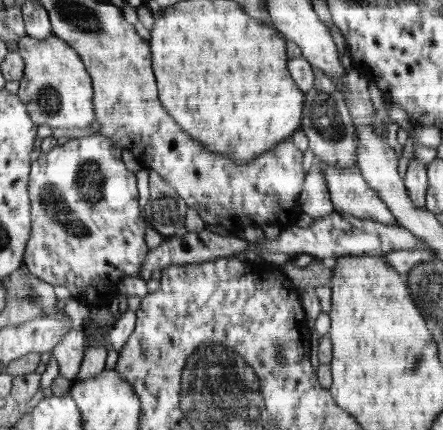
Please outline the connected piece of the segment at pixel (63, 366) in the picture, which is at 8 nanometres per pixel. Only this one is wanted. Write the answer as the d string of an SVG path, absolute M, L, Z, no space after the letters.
M73 323L69 325L69 333L65 334L65 339L58 343L51 354L57 360L60 375L74 382L78 379L82 361L85 360L88 341L84 327L76 327Z

